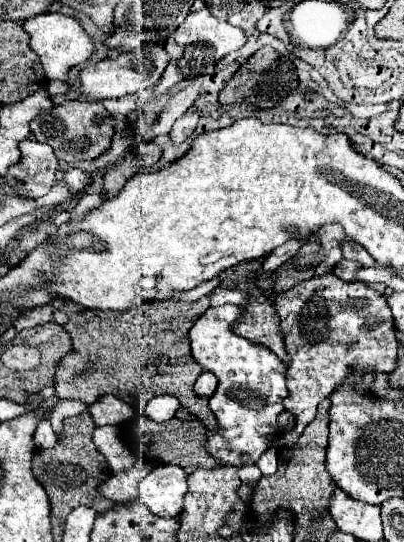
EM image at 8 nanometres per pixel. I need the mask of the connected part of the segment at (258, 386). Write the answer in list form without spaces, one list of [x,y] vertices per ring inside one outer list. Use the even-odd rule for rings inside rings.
[[[235,304],[207,308],[191,326],[187,338],[191,342],[193,360],[219,380],[215,394],[209,398],[209,410],[219,422],[219,430],[209,432],[209,452],[217,456],[221,464],[241,464],[239,456],[249,454],[262,474],[267,476],[277,471],[278,460],[277,449],[269,448],[271,444],[265,434],[279,434],[275,418],[285,411],[283,398],[289,394],[285,378],[287,366],[268,348],[253,344],[229,330],[229,324],[239,316],[241,308]]]

